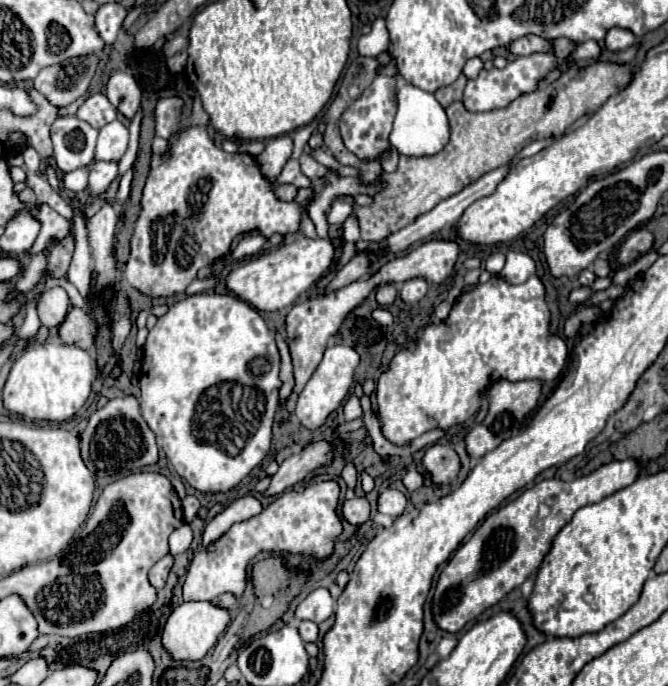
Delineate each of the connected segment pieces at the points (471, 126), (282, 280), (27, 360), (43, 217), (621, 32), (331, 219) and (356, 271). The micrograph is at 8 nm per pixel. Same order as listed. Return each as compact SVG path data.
M597 62L585 70L581 68L571 68L567 72L563 72L555 82L551 82L549 86L535 90L531 94L519 96L515 102L511 102L511 106L501 108L501 110L491 110L491 112L469 112L461 102L461 94L463 94L463 86L467 82L467 78L461 74L453 84L441 88L435 92L437 102L447 108L447 118L449 118L449 128L451 128L451 138L447 142L447 146L433 156L423 156L423 158L413 158L413 156L399 156L399 164L395 172L381 172L381 176L371 182L371 184L387 184L379 194L373 196L373 204L365 206L365 208L357 208L357 222L359 222L359 230L361 230L361 238L363 240L381 240L383 236L389 236L401 228L405 228L409 222L415 222L417 216L429 212L435 204L439 204L441 200L461 192L465 186L469 186L469 182L475 182L477 178L481 178L481 174L487 174L489 170L495 170L503 164L509 164L523 146L527 146L533 140L539 138L549 138L549 136L561 136L565 134L579 118L583 118L587 112L595 112L597 108L601 108L601 104L617 94L619 90L623 90L629 82L631 82L631 66L619 66L619 64L609 64L609 62Z
M297 238L291 244L283 244L275 252L251 258L243 266L231 270L225 278L225 288L243 302L249 302L255 310L283 310L295 302L299 294L309 290L333 264L335 244L331 240Z
M47 342L27 350L13 362L3 388L3 404L9 412L31 420L63 422L85 404L91 394L93 378L93 360L85 350L63 342Z
M41 204L39 212L37 212L37 218L41 220L41 232L39 232L39 236L37 236L35 244L33 244L33 248L29 250L31 254L41 252L41 250L49 244L51 238L61 240L61 238L69 232L69 228L71 228L71 222L69 222L67 218L59 216L59 214L57 214L53 208L49 208L47 204Z
M611 28L605 36L605 48L613 50L613 52L629 48L633 42L635 42L635 34L625 28Z
M333 200L331 209L327 215L327 221L329 223L328 235L330 239L334 241L337 239L343 240L343 223L351 212L352 206L350 203Z
M357 254L351 258L349 264L345 264L337 274L335 278L329 282L329 286L323 290L323 294L327 292L333 292L333 290L339 290L343 286L347 286L349 282L355 282L355 280L361 280L365 274L367 274L367 268L369 268L369 258L365 254Z

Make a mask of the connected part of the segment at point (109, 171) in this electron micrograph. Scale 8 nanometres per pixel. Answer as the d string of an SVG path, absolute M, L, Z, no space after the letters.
M95 162L89 170L89 192L101 194L117 176L117 162Z

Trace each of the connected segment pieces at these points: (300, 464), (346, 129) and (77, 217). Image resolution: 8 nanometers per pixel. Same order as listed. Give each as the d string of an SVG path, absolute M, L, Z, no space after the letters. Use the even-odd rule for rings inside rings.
M315 442L315 444L305 446L299 454L293 454L291 458L287 458L279 466L279 470L271 476L271 484L263 492L263 496L269 498L269 496L283 494L295 482L303 480L307 472L331 462L333 460L333 450L335 450L335 446L331 446L327 442Z
M377 74L373 84L361 94L361 98L357 98L341 116L339 128L341 128L341 136L343 136L347 150L351 150L361 160L365 160L365 158L373 160L375 156L385 154L385 150L389 148L387 138L389 138L391 124L395 118L395 108L397 108L397 82L395 82L395 78Z
M79 212L73 214L71 222L73 222L73 236L75 236L75 254L67 276L77 286L85 301L89 302L93 286L91 286L91 248L87 240L87 226L85 226L85 218Z

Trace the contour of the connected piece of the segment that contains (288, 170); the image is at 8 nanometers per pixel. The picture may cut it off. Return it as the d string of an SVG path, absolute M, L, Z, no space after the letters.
M289 160L281 172L281 184L299 184L299 188L309 188L311 180L301 172L297 160Z

